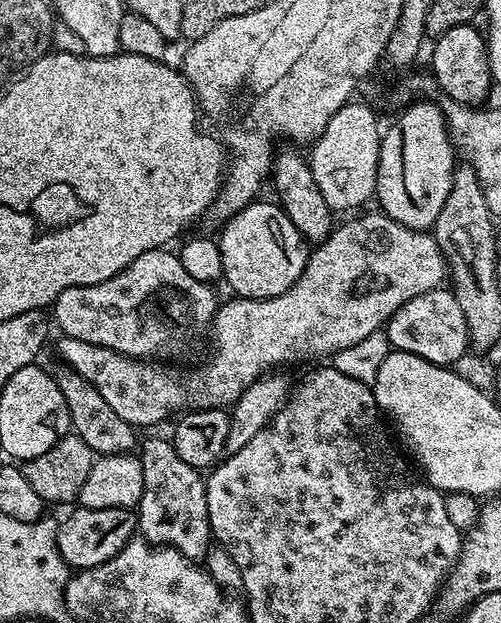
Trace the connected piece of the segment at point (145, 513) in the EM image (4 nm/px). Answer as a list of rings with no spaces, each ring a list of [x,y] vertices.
[[[168,438],[142,442],[139,458],[143,469],[143,493],[135,508],[138,532],[154,547],[176,547],[188,559],[204,560],[211,546],[211,532],[202,472],[187,465],[187,461],[175,453]]]

